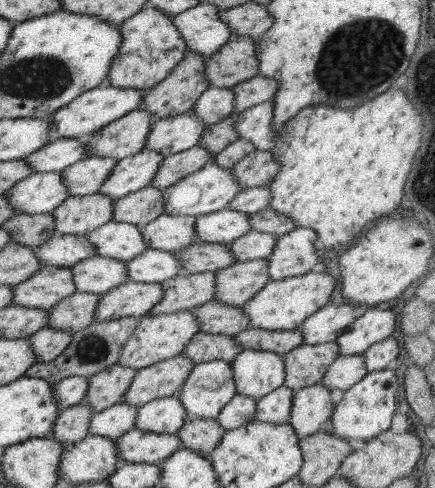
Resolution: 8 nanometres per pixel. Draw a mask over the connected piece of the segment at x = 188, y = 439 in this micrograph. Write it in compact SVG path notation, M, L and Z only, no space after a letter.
M213 418L188 420L176 432L176 435L180 436L182 448L190 448L207 458L215 450L224 434L224 428L217 419Z

